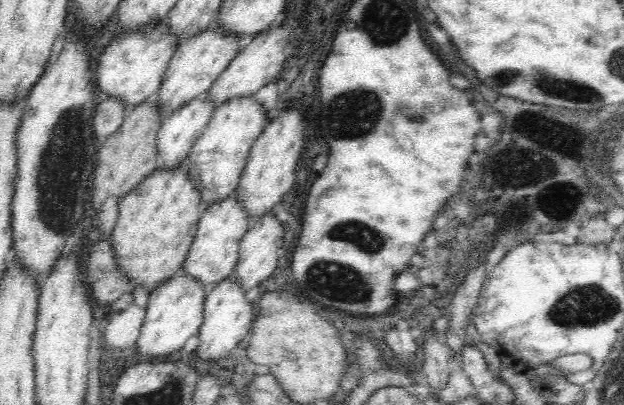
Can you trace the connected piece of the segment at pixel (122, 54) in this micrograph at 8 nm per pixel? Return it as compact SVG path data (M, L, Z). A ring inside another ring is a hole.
M163 22L152 24L144 32L114 37L94 67L94 86L99 98L117 98L123 106L123 116L146 100L156 100L169 60L177 49L177 42Z

